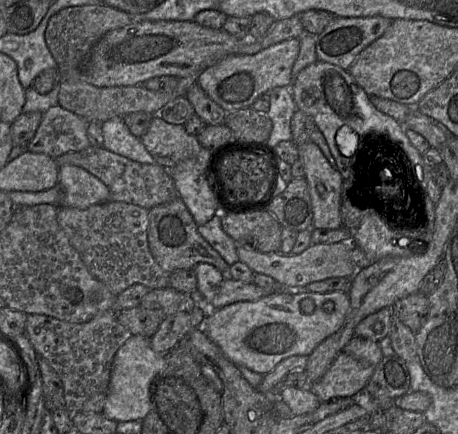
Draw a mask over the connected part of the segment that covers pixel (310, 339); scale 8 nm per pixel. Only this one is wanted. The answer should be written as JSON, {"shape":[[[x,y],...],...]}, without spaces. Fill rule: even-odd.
{"shape":[[[278,291],[255,301],[240,301],[219,309],[208,309],[201,328],[232,363],[265,375],[285,358],[309,356],[323,340],[343,326],[349,310],[350,300],[346,292]],[[309,298],[315,302],[315,310],[312,314],[305,314],[300,303]],[[327,301],[335,303],[332,313],[324,310]]]}

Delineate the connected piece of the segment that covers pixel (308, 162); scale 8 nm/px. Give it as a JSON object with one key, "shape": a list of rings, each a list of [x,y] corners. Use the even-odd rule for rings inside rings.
{"shape":[[[309,140],[297,145],[307,180],[313,211],[313,226],[318,229],[338,229],[343,226],[341,196],[343,178],[333,168],[321,149]]]}

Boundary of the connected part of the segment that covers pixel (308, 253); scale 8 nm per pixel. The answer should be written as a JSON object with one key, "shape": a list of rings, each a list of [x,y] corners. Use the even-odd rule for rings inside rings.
{"shape":[[[351,242],[311,244],[300,254],[283,254],[281,252],[262,253],[254,249],[246,249],[237,244],[237,254],[255,273],[274,278],[284,289],[302,289],[305,286],[333,277],[353,277],[358,271],[351,260]]]}

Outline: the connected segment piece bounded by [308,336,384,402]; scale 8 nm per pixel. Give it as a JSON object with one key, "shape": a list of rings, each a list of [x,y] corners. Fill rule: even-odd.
{"shape":[[[354,336],[338,354],[327,372],[317,381],[310,383],[308,388],[321,402],[357,396],[365,390],[376,366],[383,357],[379,342]]]}

